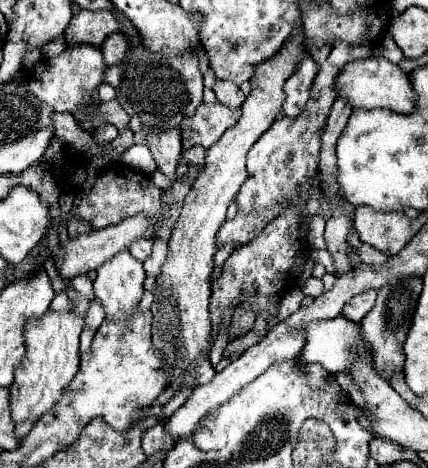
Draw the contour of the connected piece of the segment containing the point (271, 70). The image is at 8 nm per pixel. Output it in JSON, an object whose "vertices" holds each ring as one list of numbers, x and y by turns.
{"vertices":[[302,29,294,31,286,43,282,45,282,49,268,61,258,63,256,71,254,71,254,79,250,79,252,91,248,95,248,99,242,103,242,117,238,119,238,123,230,129,226,129,226,133,206,151,206,161,204,167,200,171,200,175,196,177,192,189,188,191,186,199,184,199,184,207,182,213,172,229,170,241,168,241,168,255,166,261,162,265,162,273,158,275,158,285,154,291,154,303,152,303,152,341,154,347,162,353,162,369,170,379,170,385,178,385,178,389,192,389,196,385,204,385,214,377,214,367,210,365,206,351,210,347,210,319,208,319,208,305,210,305,210,273,212,273,212,257,216,253,216,233,220,229,220,225,226,221,226,209,228,205,234,201,234,195,238,193,238,189,242,187,242,183,246,181,246,153,248,149,258,141,258,137,270,129,270,125,274,123,276,115,282,111,282,101,284,101,284,81,298,69,300,59,306,55,306,35]]}

